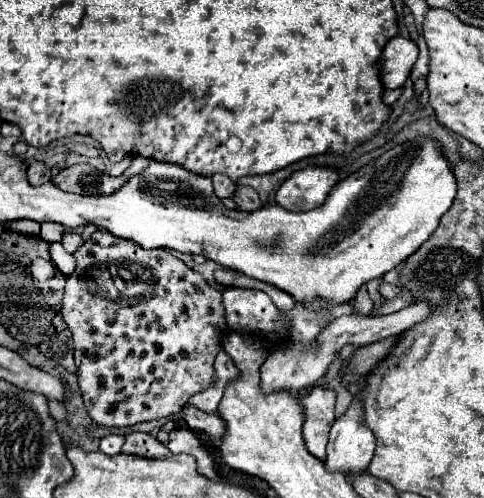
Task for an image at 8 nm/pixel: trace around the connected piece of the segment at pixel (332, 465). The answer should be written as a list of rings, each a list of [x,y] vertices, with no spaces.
[[[353,400],[343,416],[339,416],[331,428],[327,444],[327,470],[359,472],[365,470],[373,458],[375,436],[363,424],[363,402]]]

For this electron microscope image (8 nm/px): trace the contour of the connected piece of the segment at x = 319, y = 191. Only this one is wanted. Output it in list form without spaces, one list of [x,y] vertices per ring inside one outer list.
[[[305,168],[291,174],[275,194],[275,202],[287,210],[313,210],[321,206],[337,184],[337,174],[327,168]]]

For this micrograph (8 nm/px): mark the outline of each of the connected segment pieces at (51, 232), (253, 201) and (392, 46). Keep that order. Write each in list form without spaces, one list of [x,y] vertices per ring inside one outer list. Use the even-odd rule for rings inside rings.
[[[43,222],[39,236],[41,236],[43,240],[47,240],[47,242],[59,242],[61,236],[63,236],[63,232],[65,232],[65,228],[61,224]]]
[[[237,186],[233,200],[239,206],[239,210],[245,210],[245,212],[251,212],[251,210],[257,210],[257,208],[263,206],[257,192],[249,186]]]
[[[395,36],[383,50],[383,86],[385,88],[399,88],[411,74],[411,68],[419,56],[419,48],[413,40]]]

